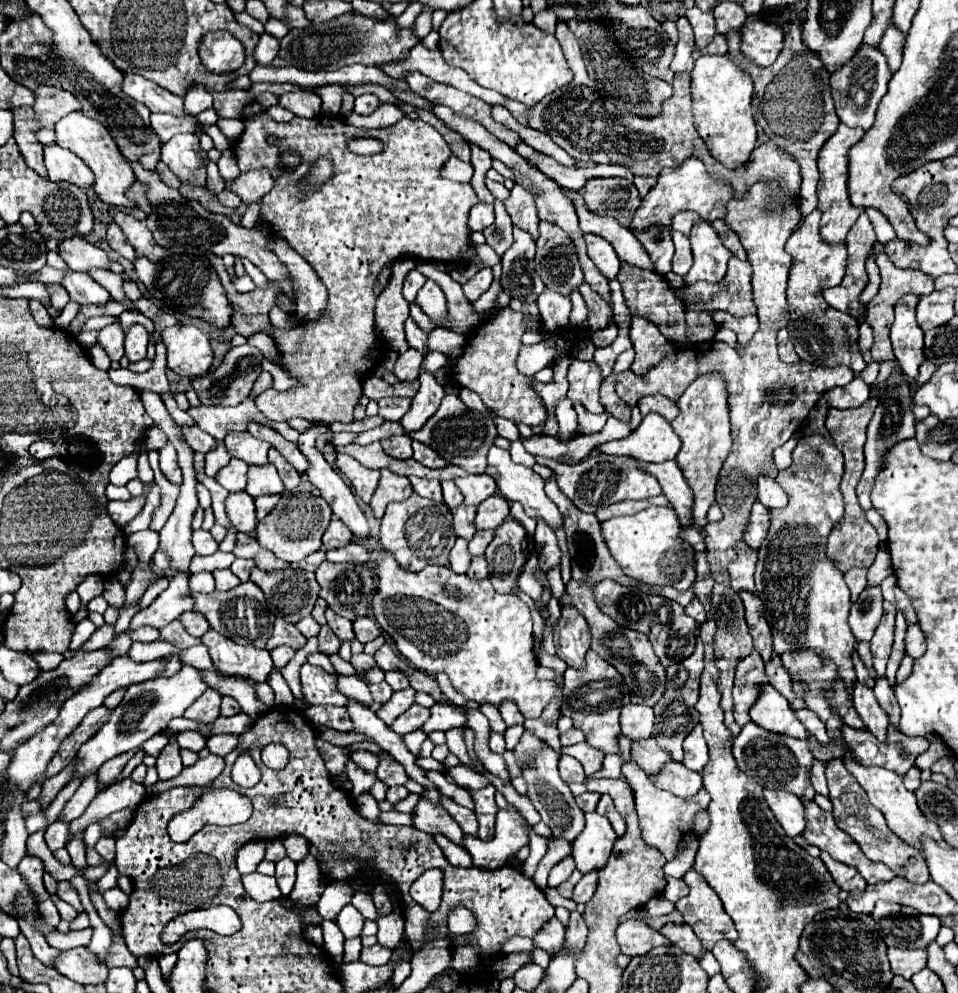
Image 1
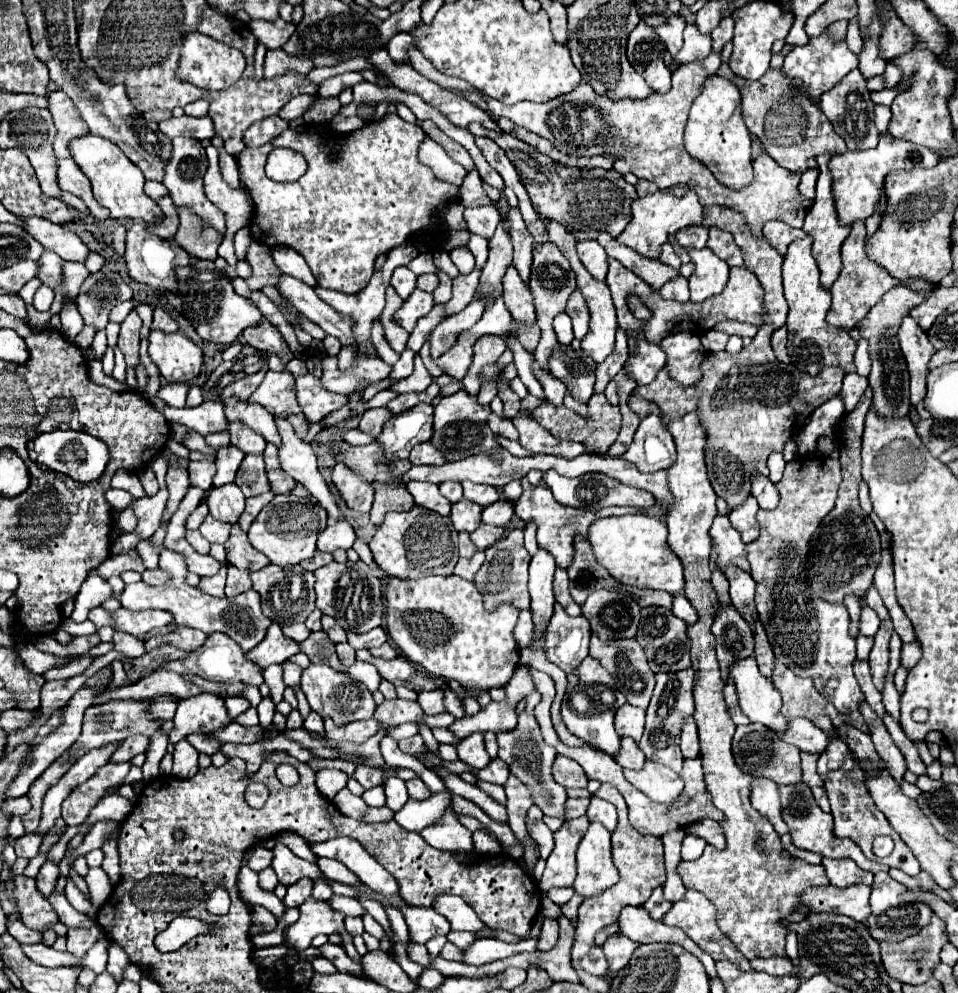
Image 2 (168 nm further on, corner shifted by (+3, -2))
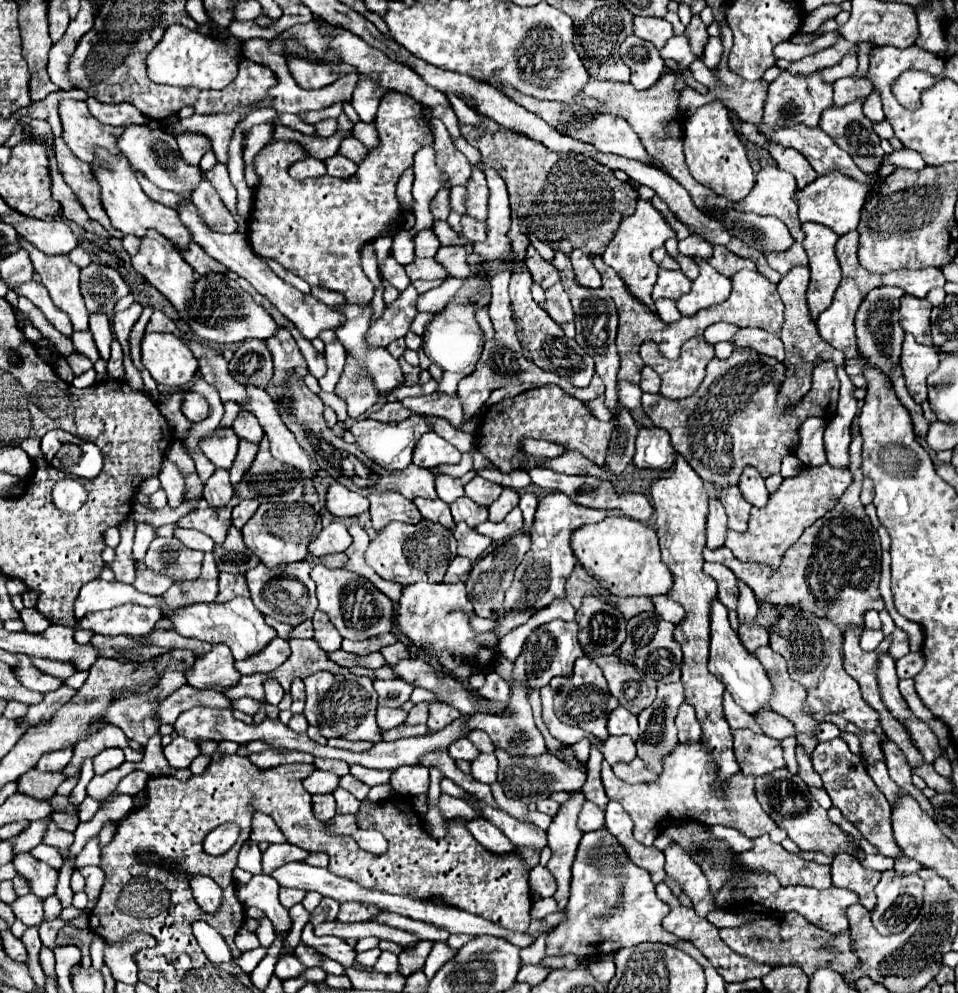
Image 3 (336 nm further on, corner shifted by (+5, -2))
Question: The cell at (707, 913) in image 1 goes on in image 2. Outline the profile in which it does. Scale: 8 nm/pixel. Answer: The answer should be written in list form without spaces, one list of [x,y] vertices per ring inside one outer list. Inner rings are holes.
[[[687,890],[685,896],[679,902],[675,902],[671,906],[671,910],[663,916],[663,922],[667,926],[681,928],[703,952],[707,952],[709,956],[713,956],[713,960],[731,960],[741,970],[751,970],[749,960],[735,948],[735,944],[731,944],[731,940],[727,936],[723,936],[723,932],[719,932],[719,926],[717,926],[717,908],[703,896],[703,892],[699,892],[699,890]]]

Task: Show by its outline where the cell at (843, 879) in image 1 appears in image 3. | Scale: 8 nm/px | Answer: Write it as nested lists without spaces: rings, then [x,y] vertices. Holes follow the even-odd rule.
[[[837,854],[831,864],[833,874],[833,886],[847,888],[859,896],[859,902],[867,908],[875,906],[875,892],[873,888],[881,880],[881,872],[869,870],[859,864],[859,860],[853,854]]]

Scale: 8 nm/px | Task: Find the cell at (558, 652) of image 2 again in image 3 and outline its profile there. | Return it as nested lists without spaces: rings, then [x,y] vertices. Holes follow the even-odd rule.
[[[553,620],[533,630],[533,634],[525,642],[525,664],[527,664],[525,674],[529,676],[531,688],[543,688],[555,676],[573,674],[573,664],[583,654],[583,648],[579,646],[577,640],[577,630],[579,630],[577,622],[563,622],[563,620]]]

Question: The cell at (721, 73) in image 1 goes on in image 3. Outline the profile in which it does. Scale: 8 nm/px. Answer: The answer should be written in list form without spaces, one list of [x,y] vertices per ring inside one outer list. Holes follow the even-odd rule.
[[[719,100],[701,106],[685,120],[685,158],[695,180],[729,202],[739,202],[755,186],[755,174],[747,160],[745,146],[731,124],[729,110]]]

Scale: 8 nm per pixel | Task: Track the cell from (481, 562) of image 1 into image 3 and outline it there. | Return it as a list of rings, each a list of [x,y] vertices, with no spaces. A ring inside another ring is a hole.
[[[455,556],[455,558],[453,558],[453,562],[449,564],[447,572],[445,572],[445,578],[443,578],[443,582],[447,582],[447,584],[459,582],[459,578],[461,578],[465,572],[469,572],[471,568],[473,568],[473,564],[471,564],[469,560],[465,560],[463,556]]]

